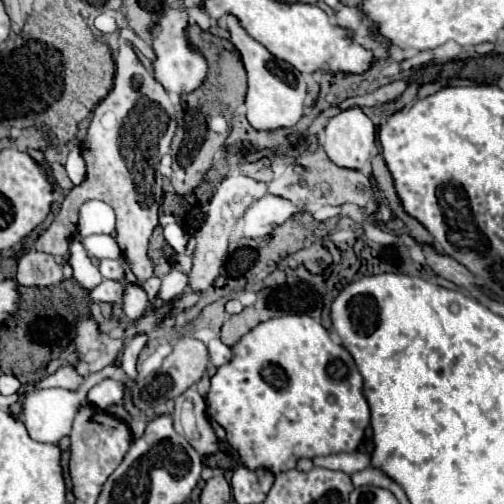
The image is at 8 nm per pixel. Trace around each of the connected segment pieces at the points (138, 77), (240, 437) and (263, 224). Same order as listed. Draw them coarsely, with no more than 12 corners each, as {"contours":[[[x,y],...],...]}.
{"contours":[[[121,41],[73,187],[35,249],[61,257],[107,201],[139,281],[175,135],[165,87]],[[309,315],[267,319],[211,377],[243,467],[357,449],[349,351]],[[275,195],[259,199],[243,217],[245,237],[265,237],[299,207]]]}

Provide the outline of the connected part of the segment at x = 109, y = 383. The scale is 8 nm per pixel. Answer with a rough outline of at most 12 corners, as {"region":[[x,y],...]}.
{"region":[[103,379],[89,389],[87,401],[107,409],[123,401],[123,381]]}

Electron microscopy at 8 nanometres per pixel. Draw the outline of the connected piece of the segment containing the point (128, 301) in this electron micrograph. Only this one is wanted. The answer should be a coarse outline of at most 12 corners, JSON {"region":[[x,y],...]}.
{"region":[[127,285],[125,317],[139,319],[147,307],[147,293]]}

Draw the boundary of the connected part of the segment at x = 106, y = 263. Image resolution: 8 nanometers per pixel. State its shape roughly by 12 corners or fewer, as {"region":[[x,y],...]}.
{"region":[[101,259],[99,271],[107,279],[123,279],[119,261]]}

